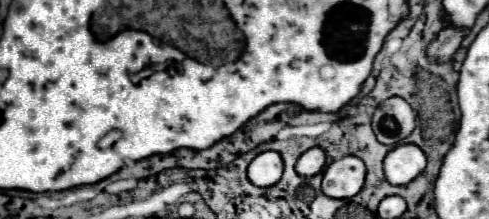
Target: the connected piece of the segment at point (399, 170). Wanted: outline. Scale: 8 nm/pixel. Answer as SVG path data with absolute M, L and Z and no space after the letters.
M412 143L394 147L384 159L384 175L390 185L406 185L426 167L426 155Z

